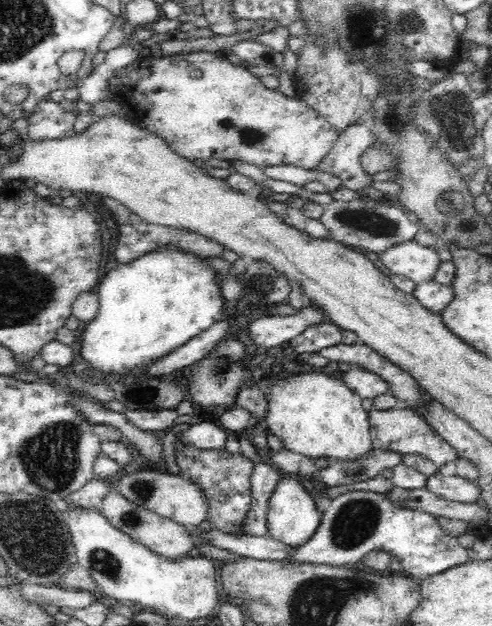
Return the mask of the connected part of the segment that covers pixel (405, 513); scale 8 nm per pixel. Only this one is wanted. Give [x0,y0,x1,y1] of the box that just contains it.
[288,491,472,578]

